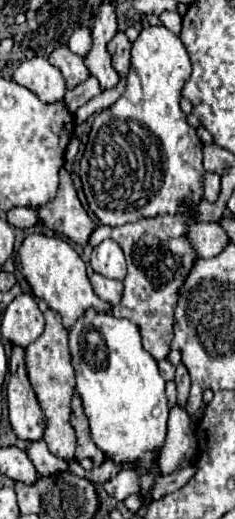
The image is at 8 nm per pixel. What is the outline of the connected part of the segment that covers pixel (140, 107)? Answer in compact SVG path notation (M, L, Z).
M145 26L141 30L139 38L133 42L133 48L131 48L131 70L129 70L129 76L127 76L125 94L113 106L109 106L101 114L97 114L97 118L93 120L93 126L89 130L89 136L87 136L85 152L83 152L81 162L79 162L79 166L81 166L79 178L83 182L83 192L85 192L87 204L93 210L93 214L99 218L101 224L123 226L127 222L135 222L139 218L151 218L151 216L157 216L161 212L177 212L181 198L191 198L191 200L199 200L201 198L201 194L203 194L203 172L205 172L203 164L201 164L203 142L199 140L195 128L191 128L187 124L187 116L183 114L183 110L179 106L179 102L181 102L181 90L183 90L185 82L189 80L189 76L191 76L191 62L189 62L189 56L185 52L185 46L181 44L181 40L177 36L173 36L165 26Z

